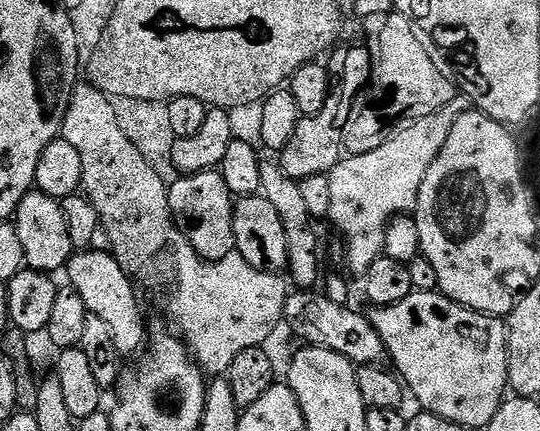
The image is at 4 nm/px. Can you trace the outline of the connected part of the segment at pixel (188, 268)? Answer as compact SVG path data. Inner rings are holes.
M88 81L78 82L67 105L67 117L61 126L60 138L66 139L77 150L79 157L83 157L83 194L91 201L95 213L101 219L103 239L105 235L109 242L108 250L130 279L138 284L146 283L149 287L162 287L165 290L165 311L173 322L172 330L188 347L189 354L206 376L228 376L231 361L235 361L235 357L239 357L243 349L268 344L273 330L277 326L280 328L283 323L285 302L291 294L286 280L280 274L260 271L247 265L247 261L243 261L243 257L236 253L214 263L197 256L187 237L183 237L183 233L173 222L169 188L166 180L161 180L162 172L149 164L143 153L139 153L139 149L131 145L131 141L127 141L127 135L123 133L123 129L119 129L119 117L115 117L113 100L109 96Z

